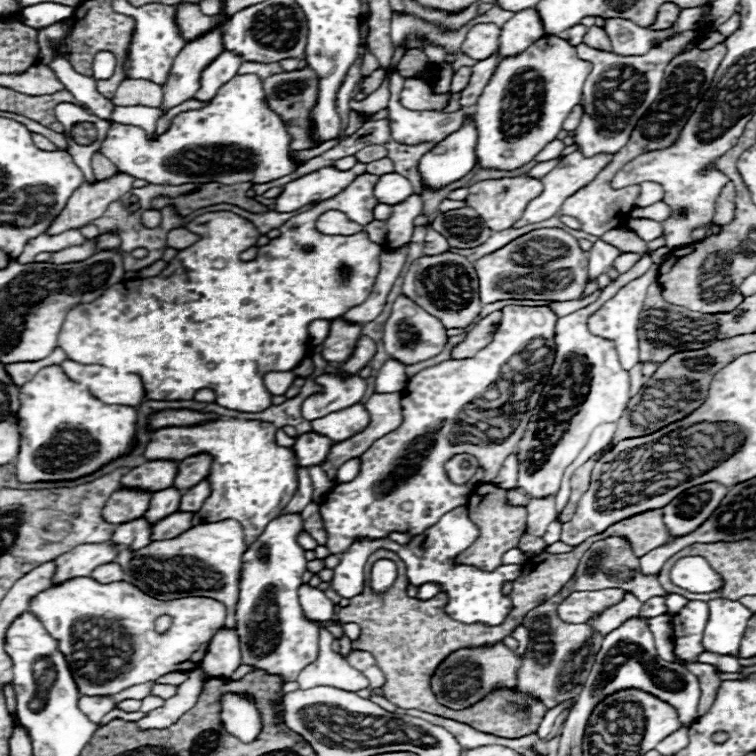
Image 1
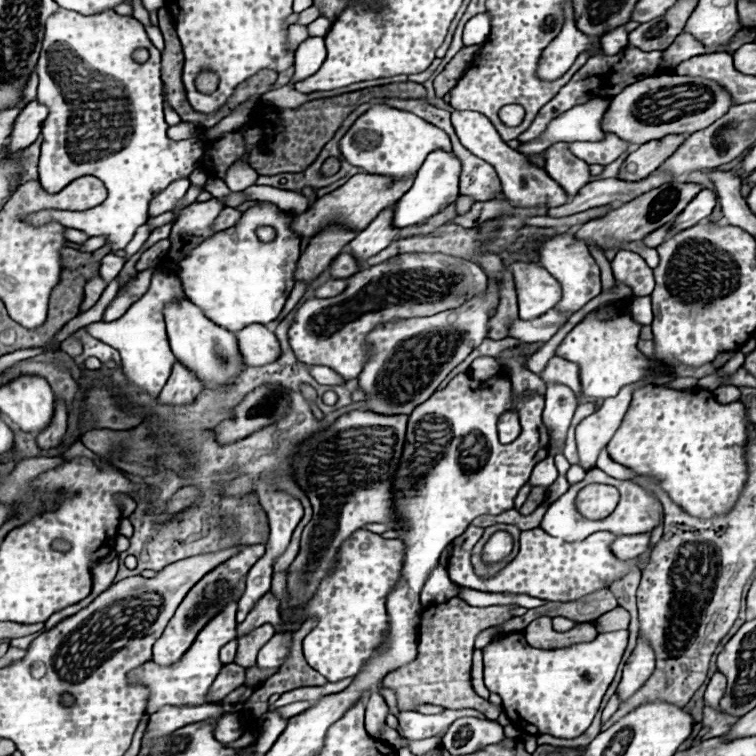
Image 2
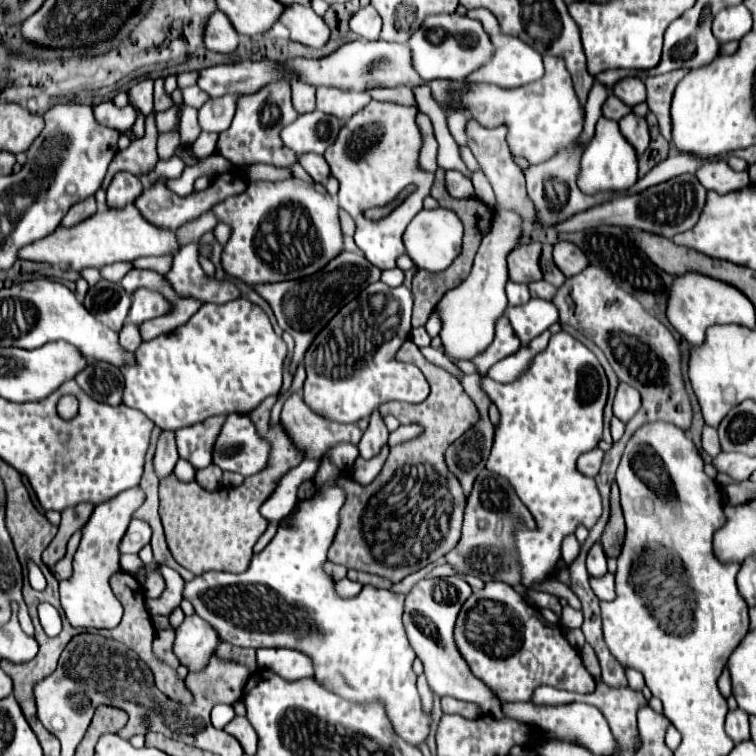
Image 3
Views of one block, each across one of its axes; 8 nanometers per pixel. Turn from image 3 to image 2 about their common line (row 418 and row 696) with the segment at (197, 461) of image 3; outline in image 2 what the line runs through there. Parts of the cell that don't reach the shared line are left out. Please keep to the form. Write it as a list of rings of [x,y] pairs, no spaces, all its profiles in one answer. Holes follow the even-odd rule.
[[[236,664],[224,666],[222,672],[218,674],[218,680],[214,680],[214,686],[206,696],[208,704],[218,704],[228,692],[232,692],[232,688],[238,688],[244,682],[244,674],[246,670],[242,666],[236,666]]]

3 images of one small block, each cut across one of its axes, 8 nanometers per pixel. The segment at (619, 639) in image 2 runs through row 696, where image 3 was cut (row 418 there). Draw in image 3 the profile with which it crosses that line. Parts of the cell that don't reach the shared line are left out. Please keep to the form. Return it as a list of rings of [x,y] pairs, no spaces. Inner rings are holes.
[[[562,330],[558,334],[552,334],[546,350],[532,358],[528,370],[518,380],[510,384],[500,384],[484,376],[482,386],[500,410],[500,426],[496,428],[494,446],[486,468],[512,482],[516,494],[530,508],[538,524],[536,530],[526,530],[518,523],[514,531],[518,562],[522,566],[522,584],[530,586],[536,580],[552,576],[560,558],[560,546],[564,536],[572,534],[578,524],[584,524],[586,528],[594,526],[596,518],[600,518],[602,514],[602,502],[596,490],[596,482],[594,478],[584,478],[576,470],[576,458],[596,448],[602,438],[602,410],[608,396],[608,380],[596,354],[590,352],[580,340],[572,338],[568,332]]]

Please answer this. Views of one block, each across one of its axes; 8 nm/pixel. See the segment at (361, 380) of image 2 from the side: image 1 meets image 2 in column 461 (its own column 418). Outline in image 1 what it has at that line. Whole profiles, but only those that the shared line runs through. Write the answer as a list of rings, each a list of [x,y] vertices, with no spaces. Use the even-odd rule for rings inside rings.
[[[406,296],[396,298],[396,302],[392,304],[392,314],[384,324],[384,348],[392,360],[398,360],[404,366],[412,366],[438,356],[446,344],[448,334],[438,318],[430,316],[426,310],[416,306]]]

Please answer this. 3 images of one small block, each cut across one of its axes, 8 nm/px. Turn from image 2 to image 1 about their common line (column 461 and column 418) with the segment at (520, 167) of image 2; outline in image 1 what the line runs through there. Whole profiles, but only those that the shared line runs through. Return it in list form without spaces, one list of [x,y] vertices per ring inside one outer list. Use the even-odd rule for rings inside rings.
[[[390,76],[390,128],[392,136],[404,144],[416,142],[440,142],[452,132],[460,130],[472,112],[472,108],[460,108],[456,112],[410,112],[398,104],[398,96],[402,90],[402,76]]]

